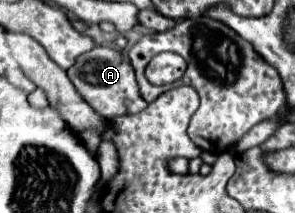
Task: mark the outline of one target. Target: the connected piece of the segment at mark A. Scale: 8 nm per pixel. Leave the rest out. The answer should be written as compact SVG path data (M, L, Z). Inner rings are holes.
M94 47L92 51L80 55L76 63L68 69L68 77L78 89L78 93L84 97L92 109L102 115L102 119L112 119L116 115L132 115L140 113L148 107L148 103L142 99L138 91L138 81L134 75L134 67L128 61L128 57L120 51L114 51L110 47Z

